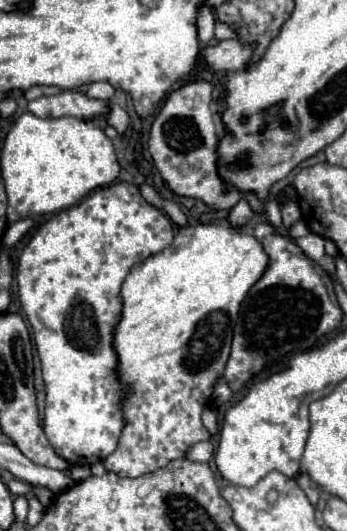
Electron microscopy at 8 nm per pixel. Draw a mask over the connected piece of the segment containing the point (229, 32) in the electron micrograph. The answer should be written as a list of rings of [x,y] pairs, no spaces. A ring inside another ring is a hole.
[[[216,20],[216,38],[218,40],[226,40],[226,38],[236,38],[236,28],[230,26],[230,24],[224,24],[224,22],[218,22]]]

